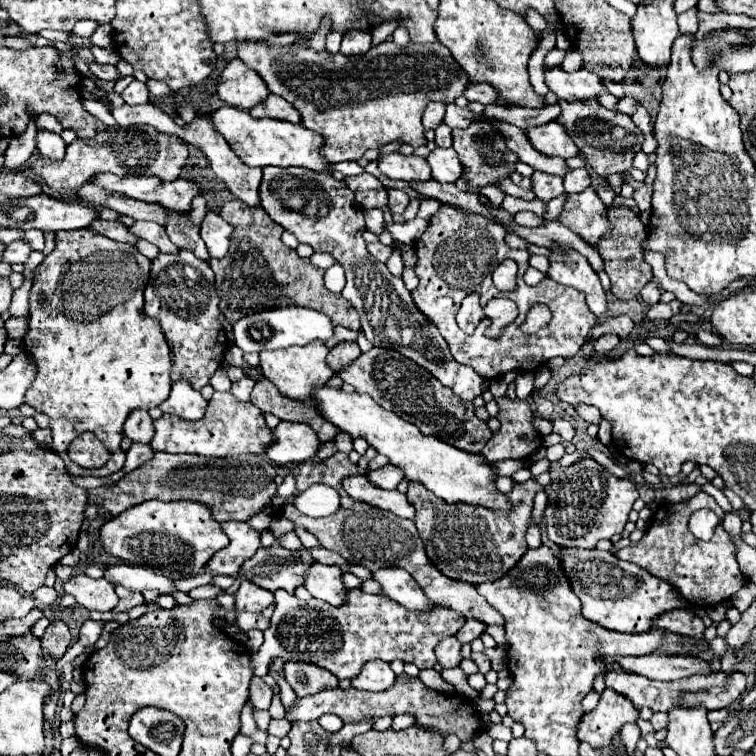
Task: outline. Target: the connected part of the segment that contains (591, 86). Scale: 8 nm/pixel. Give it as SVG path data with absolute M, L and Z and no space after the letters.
M559 67L547 69L545 83L553 93L557 93L559 99L565 99L565 101L597 99L601 93L607 91L605 83L597 75L585 69L573 71L573 73L565 73Z

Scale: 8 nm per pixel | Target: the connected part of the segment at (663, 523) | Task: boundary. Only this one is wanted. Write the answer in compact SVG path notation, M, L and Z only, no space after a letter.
M697 491L695 497L679 503L661 503L653 513L651 525L639 543L631 543L629 547L619 549L615 555L623 561L631 561L647 569L651 575L657 575L679 589L679 593L695 607L711 607L715 603L723 603L731 599L743 585L745 577L739 571L739 563L735 559L735 545L729 541L729 535L717 525L713 537L709 541L697 541L687 527L689 515L701 507L707 507L717 513L719 519L725 517L725 511L717 505L717 501L705 493Z

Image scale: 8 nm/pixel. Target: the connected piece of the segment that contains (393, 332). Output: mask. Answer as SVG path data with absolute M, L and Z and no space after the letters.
M265 167L259 187L261 207L283 229L291 231L299 243L311 245L315 251L333 255L335 263L345 269L347 285L341 295L351 301L353 309L361 315L361 333L375 345L397 349L401 355L413 359L417 365L431 371L445 387L453 389L461 399L471 401L483 393L483 379L473 371L453 361L447 341L439 329L417 309L411 293L405 289L403 279L391 275L385 263L373 259L363 241L365 217L363 209L353 201L353 191L343 181L333 179L329 173L313 173L311 169Z

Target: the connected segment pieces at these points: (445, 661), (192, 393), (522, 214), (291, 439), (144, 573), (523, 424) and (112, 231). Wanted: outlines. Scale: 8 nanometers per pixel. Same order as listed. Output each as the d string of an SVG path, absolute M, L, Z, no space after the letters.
M447 637L447 639L437 643L435 655L437 655L437 661L441 663L443 669L453 669L461 663L459 649L461 649L461 643L455 637Z
M185 379L171 385L171 395L159 405L163 413L181 417L181 419L201 419L205 413L207 401L199 391L195 391Z
M519 211L519 213L513 215L513 219L515 219L517 225L527 225L527 227L537 227L537 225L543 223L543 219L539 219L539 217L537 217L535 213L531 213L531 211Z
M281 421L273 429L275 441L267 445L265 455L269 461L279 465L299 465L309 461L319 449L319 439L307 423L285 423Z
M127 563L109 565L105 569L103 577L107 581L111 581L113 585L121 585L121 587L125 587L129 591L139 591L139 593L147 591L147 589L159 591L161 595L175 591L173 579L169 579L165 575L159 575L153 569L143 567L143 565L141 567L139 565L127 565Z
M501 397L497 403L497 419L501 421L501 427L487 441L481 455L491 463L503 459L527 459L543 445L541 433L533 427L533 411L529 401Z
M99 219L91 225L91 229L109 237L109 239L113 239L113 241L123 241L123 243L133 243L133 245L139 241L139 237L133 237L133 233L129 233L129 227L125 227L121 221Z

